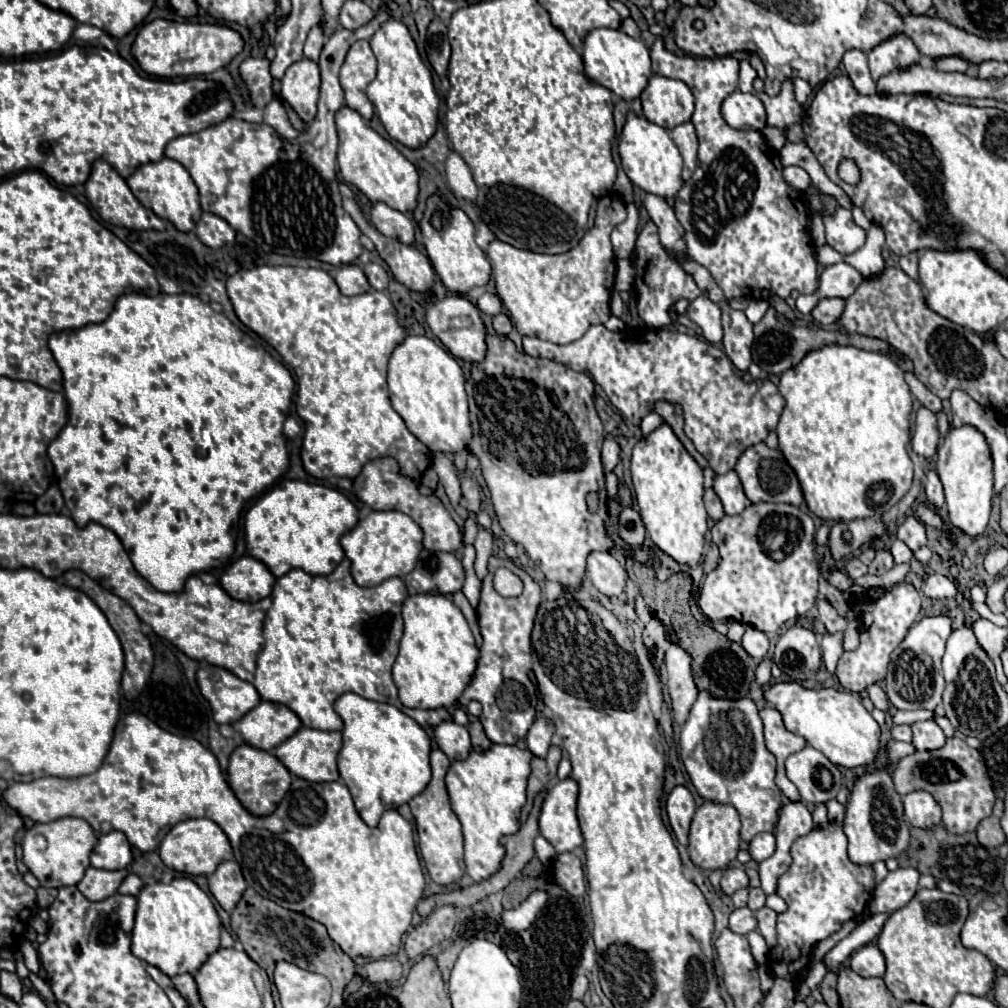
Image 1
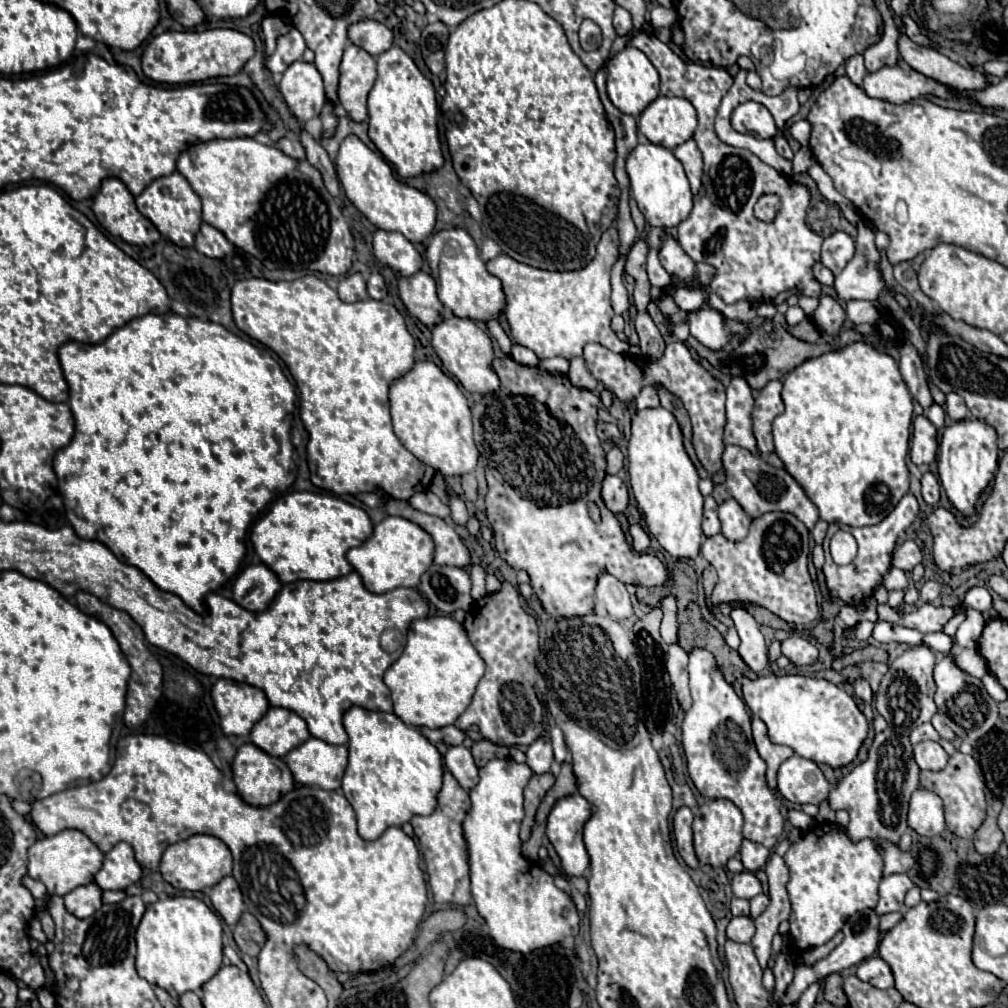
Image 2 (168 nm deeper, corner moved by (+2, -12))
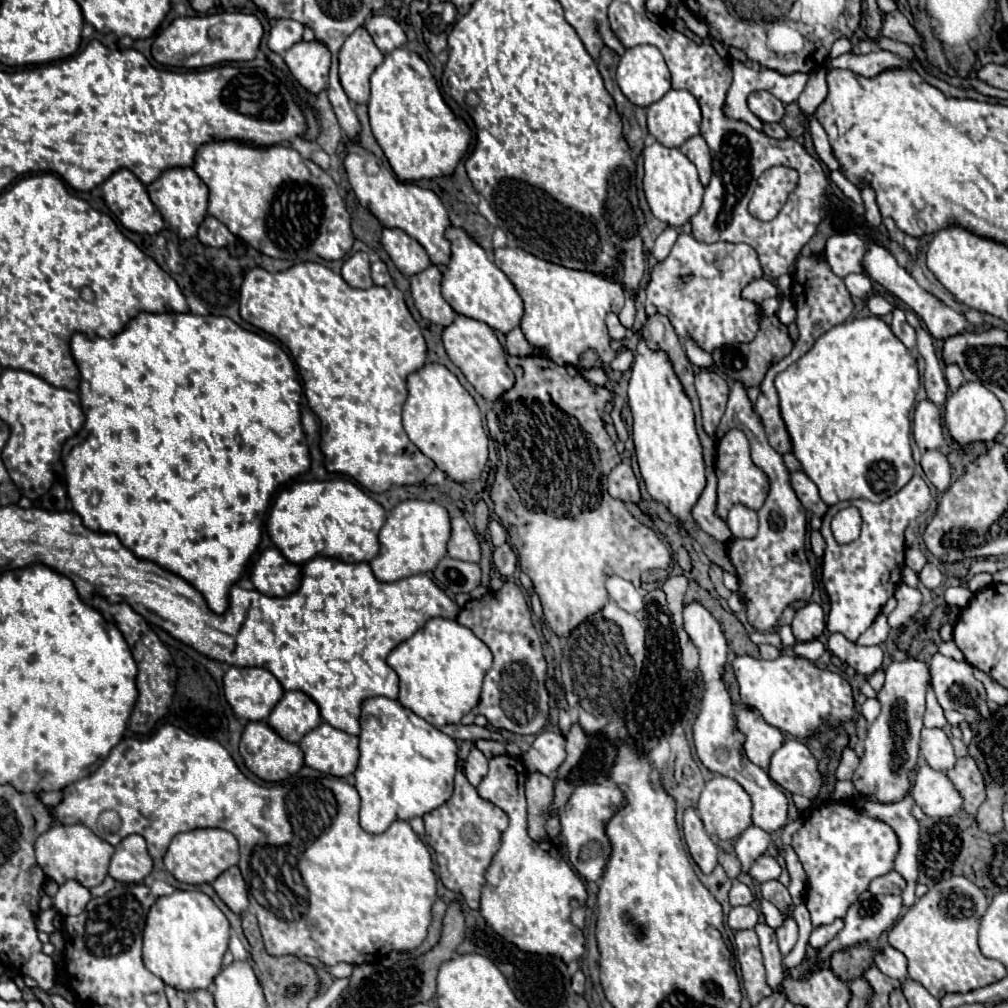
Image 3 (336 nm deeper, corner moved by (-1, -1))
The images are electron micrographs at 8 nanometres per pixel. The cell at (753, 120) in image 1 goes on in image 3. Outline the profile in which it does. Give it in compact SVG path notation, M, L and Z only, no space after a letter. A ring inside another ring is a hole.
M755 91L753 95L749 95L749 109L763 121L763 123L771 123L771 121L781 121L785 107L783 103L773 97L767 91Z

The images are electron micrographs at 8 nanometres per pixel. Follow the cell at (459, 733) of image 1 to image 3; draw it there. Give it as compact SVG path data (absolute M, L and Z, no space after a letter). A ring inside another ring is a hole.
M473 747L469 757L467 757L467 763L465 763L465 769L467 769L467 779L473 787L477 787L481 783L481 779L487 775L487 757L477 749Z

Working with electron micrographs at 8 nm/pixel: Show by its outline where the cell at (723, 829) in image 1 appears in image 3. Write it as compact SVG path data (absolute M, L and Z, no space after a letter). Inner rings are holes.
M715 775L711 781L705 783L705 789L699 797L697 813L701 815L707 833L717 835L719 839L735 839L751 825L751 799L735 779Z

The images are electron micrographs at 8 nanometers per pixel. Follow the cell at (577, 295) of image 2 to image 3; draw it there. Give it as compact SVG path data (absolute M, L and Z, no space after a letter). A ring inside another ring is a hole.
M495 249L497 267L509 277L525 303L521 331L533 347L545 349L549 359L559 365L577 365L585 351L595 351L603 365L615 359L609 347L609 333L605 325L607 313L619 313L625 303L621 283L593 275L589 271L573 271L561 265L537 259L523 249Z

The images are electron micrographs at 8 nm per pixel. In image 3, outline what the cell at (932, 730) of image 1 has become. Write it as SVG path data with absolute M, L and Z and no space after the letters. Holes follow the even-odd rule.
M923 729L921 731L921 757L933 767L941 771L949 771L955 767L955 753L951 739L943 729Z

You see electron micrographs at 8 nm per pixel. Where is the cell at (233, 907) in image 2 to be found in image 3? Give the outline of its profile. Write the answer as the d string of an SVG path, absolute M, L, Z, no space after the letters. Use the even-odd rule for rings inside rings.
M231 867L225 873L221 873L215 881L213 881L213 889L215 893L221 897L221 901L237 915L245 913L249 907L249 899L247 899L247 887L245 881L239 873L239 867Z

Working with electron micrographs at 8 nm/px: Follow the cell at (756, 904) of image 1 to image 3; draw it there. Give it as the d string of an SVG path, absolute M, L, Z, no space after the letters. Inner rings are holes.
M765 881L763 885L761 885L761 895L767 899L767 901L771 901L777 909L781 909L781 907L785 907L785 903L791 903L791 895L789 895L789 891L787 891L787 887L785 885L781 885L779 881Z

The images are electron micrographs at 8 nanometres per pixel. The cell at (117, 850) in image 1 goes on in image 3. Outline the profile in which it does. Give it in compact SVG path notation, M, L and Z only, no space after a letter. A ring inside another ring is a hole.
M129 835L115 847L109 875L121 883L141 883L153 869L153 859L141 835Z

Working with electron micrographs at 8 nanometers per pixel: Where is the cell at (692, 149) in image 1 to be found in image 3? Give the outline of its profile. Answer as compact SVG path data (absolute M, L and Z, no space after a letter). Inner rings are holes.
M695 135L691 139L687 139L681 147L679 147L697 167L701 183L707 185L711 179L711 155L709 155L709 147L705 143L705 139L701 135Z

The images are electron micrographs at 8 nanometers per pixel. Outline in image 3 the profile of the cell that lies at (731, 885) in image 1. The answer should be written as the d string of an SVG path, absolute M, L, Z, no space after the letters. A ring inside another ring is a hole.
M761 855L755 863L753 863L753 867L749 869L749 875L753 877L753 879L757 879L759 883L765 883L765 881L769 881L769 879L777 879L779 875L781 875L781 865L777 863L777 859L775 857L771 857L771 855Z

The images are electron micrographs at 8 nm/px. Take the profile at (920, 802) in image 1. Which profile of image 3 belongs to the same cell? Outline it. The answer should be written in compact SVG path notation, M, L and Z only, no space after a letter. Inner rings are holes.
M927 763L919 767L915 787L913 787L915 803L923 809L929 817L949 817L961 811L961 795L951 783L951 779L943 771L931 769Z

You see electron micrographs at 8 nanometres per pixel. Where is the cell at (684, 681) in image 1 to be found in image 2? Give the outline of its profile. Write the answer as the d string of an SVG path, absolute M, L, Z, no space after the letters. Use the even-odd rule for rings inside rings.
M670 644L665 653L664 667L669 675L672 689L676 690L680 708L688 712L692 706L692 698L688 692L688 654L678 644Z

